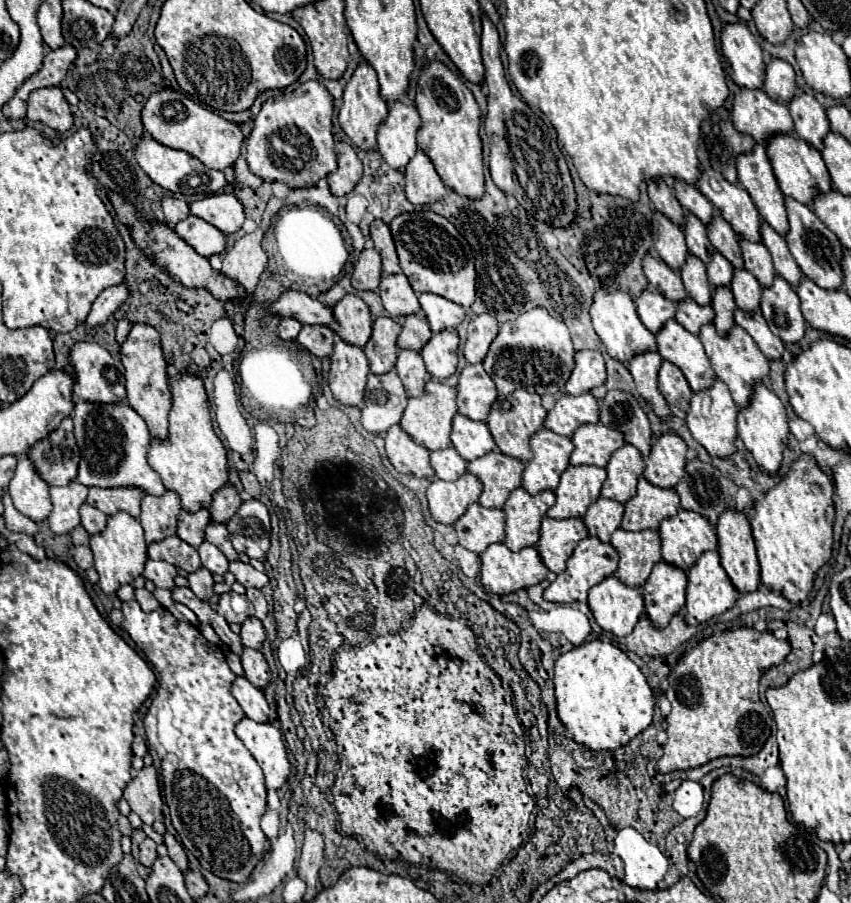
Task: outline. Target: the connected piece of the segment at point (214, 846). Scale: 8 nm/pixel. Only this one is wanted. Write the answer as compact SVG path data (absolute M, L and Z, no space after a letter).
M129 600L123 602L121 610L125 614L123 628L159 672L157 696L153 698L143 724L147 742L155 748L161 760L165 800L171 810L171 822L183 846L199 860L205 870L211 870L219 878L243 884L251 878L265 852L267 836L263 834L259 822L267 812L267 788L257 760L233 732L235 724L245 716L239 702L229 692L235 674L227 666L219 646L207 642L199 628L177 620L167 608L143 612L135 600Z

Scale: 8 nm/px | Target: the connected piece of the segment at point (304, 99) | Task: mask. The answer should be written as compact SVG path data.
M303 82L297 90L279 92L267 98L255 116L253 132L247 140L247 164L251 172L267 182L283 180L293 188L315 184L337 170L333 150L333 96L323 82Z

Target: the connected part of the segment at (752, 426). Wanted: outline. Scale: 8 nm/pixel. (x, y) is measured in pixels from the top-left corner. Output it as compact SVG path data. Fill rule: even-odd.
M763 382L755 384L749 404L737 412L737 434L741 436L745 448L753 454L755 462L761 466L765 474L775 474L779 470L783 450L787 448L787 436L789 436L787 412L779 396L771 388L767 388Z

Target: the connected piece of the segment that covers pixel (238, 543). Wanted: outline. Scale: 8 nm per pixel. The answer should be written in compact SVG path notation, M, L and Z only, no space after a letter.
M243 502L243 506L227 522L227 530L237 552L245 552L249 558L265 560L271 542L271 518L263 502Z

